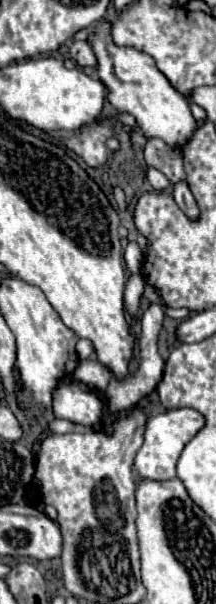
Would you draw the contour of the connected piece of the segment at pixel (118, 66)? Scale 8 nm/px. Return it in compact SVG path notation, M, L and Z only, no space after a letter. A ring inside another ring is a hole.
M105 17L93 25L93 35L89 37L91 47L95 47L97 57L97 77L107 89L107 101L117 109L131 113L137 119L137 127L145 137L159 137L167 145L183 147L193 135L197 121L189 111L189 101L171 87L169 79L155 67L155 59L133 47L115 47L111 43L111 21Z

